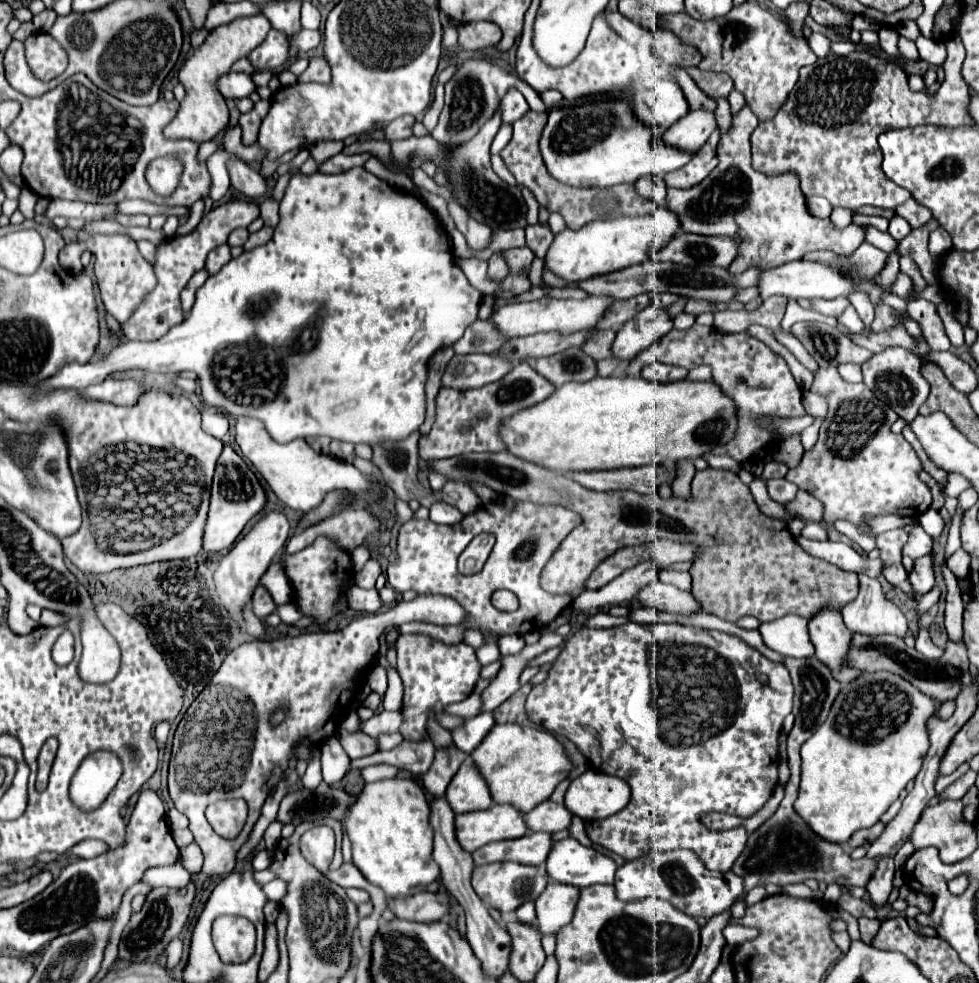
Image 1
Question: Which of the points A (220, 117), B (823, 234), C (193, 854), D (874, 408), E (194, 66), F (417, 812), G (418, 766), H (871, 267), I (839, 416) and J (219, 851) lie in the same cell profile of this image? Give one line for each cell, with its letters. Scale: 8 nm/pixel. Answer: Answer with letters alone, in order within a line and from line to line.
A E
B
C
D I
F
G
H
J

